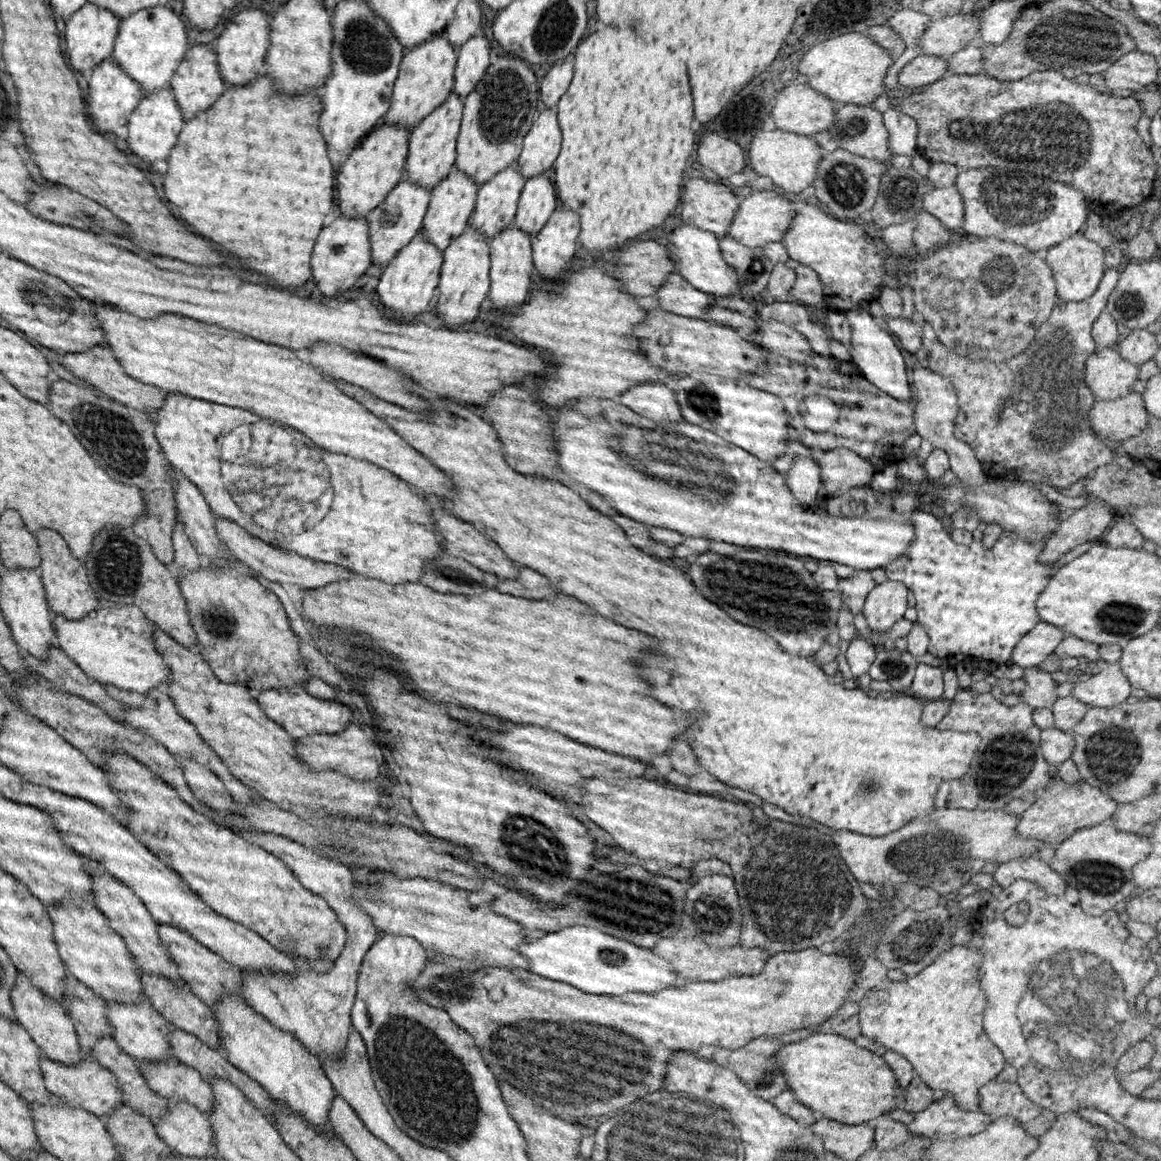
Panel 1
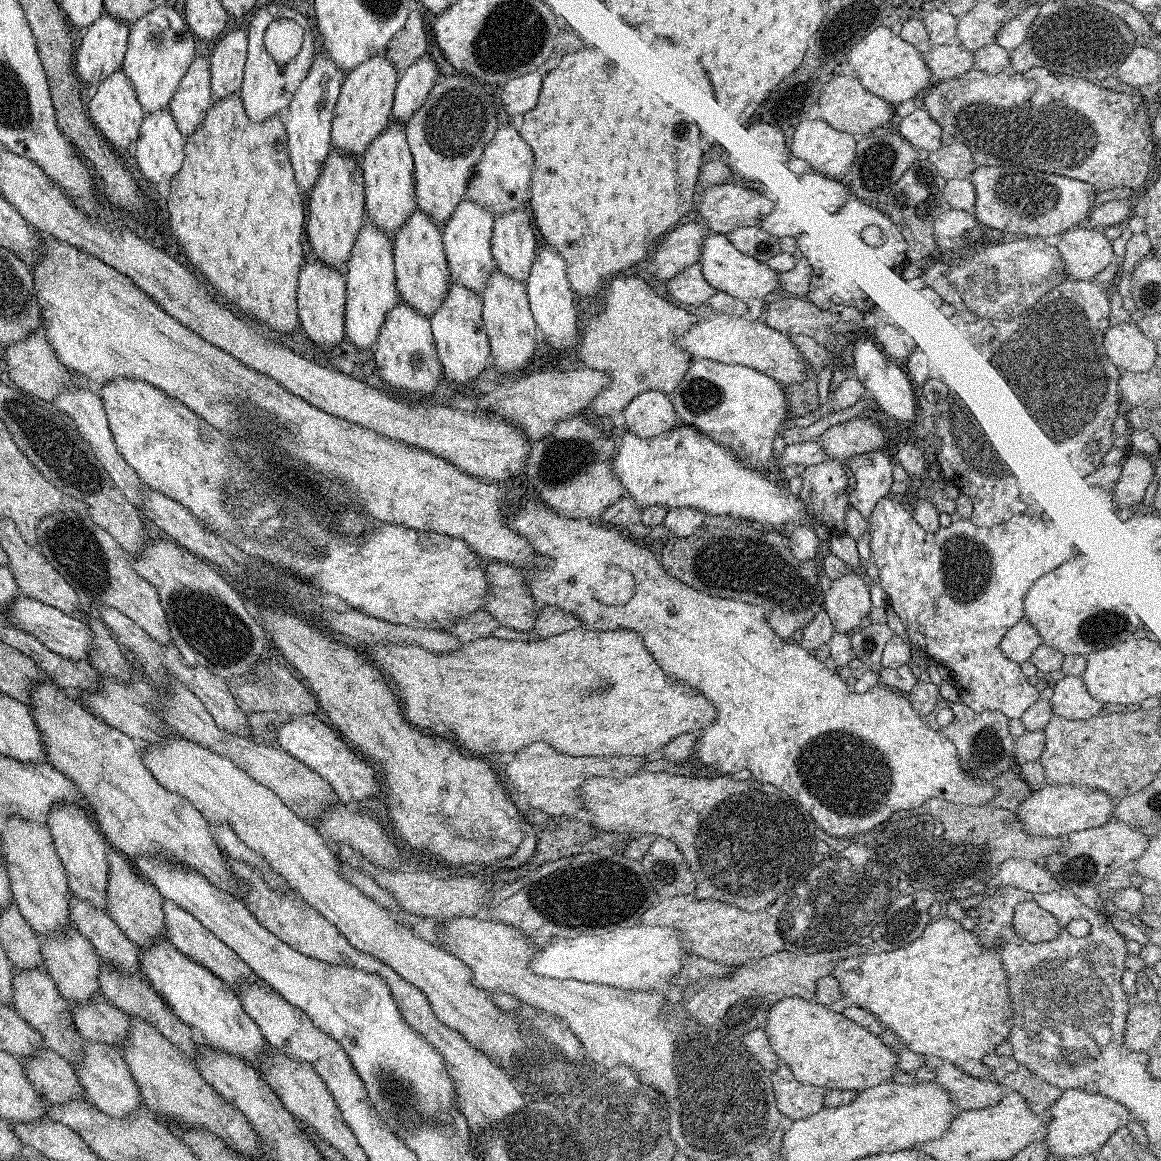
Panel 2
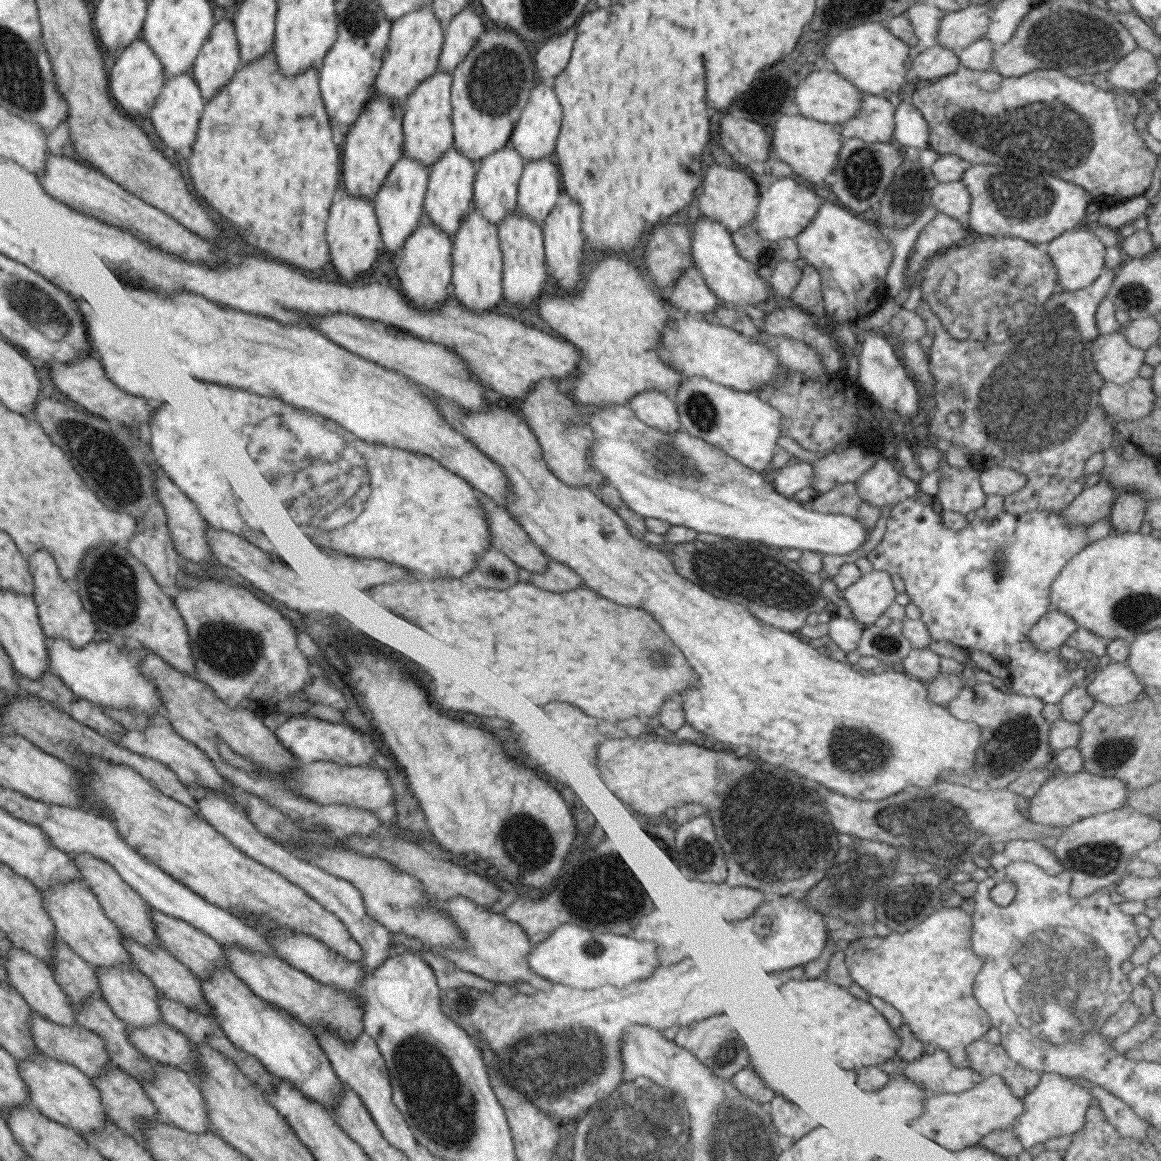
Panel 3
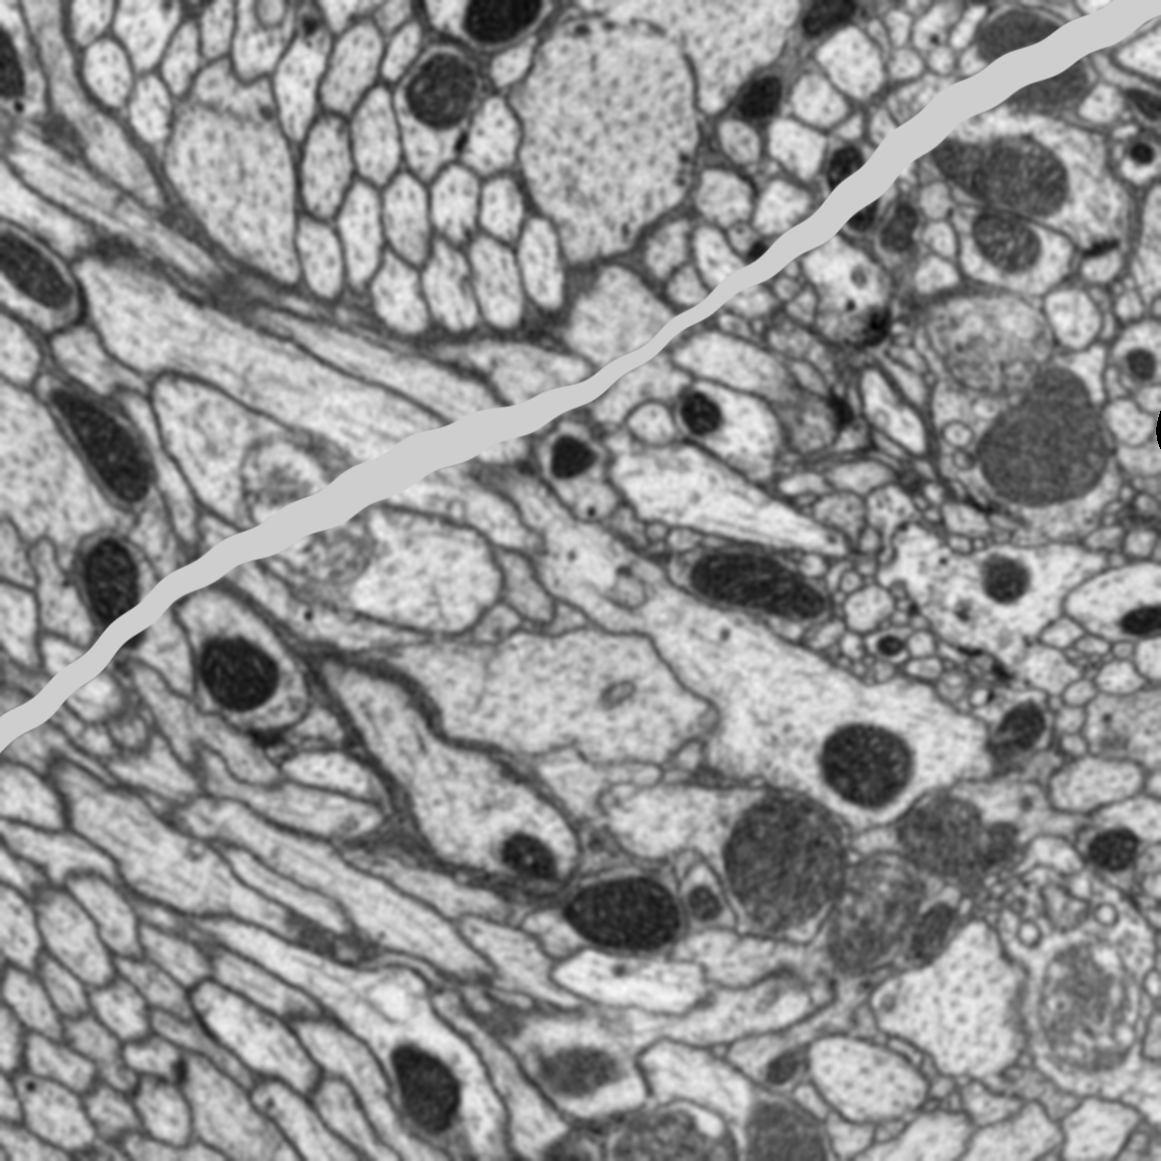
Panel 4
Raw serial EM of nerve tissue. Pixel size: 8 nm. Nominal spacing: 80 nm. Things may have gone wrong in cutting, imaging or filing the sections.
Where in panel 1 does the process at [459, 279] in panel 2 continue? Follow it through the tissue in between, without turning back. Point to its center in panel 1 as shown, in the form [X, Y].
[496, 205]

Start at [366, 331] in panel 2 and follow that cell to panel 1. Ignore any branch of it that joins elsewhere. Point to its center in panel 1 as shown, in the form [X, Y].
[396, 219]

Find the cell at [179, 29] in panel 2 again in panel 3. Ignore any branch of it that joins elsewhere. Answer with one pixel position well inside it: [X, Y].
[179, 20]

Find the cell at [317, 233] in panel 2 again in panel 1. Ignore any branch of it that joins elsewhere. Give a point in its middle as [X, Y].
[374, 169]

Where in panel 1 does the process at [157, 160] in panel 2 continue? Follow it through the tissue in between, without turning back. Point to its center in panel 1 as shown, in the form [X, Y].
[152, 129]

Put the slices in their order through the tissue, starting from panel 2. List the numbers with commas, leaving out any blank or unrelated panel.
2, 4, 3, 1

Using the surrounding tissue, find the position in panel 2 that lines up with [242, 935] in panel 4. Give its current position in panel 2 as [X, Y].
[215, 909]

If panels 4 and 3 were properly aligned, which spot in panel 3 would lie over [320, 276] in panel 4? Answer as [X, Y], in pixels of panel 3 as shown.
[349, 267]

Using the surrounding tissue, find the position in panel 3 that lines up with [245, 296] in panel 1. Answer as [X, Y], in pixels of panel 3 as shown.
[265, 275]

